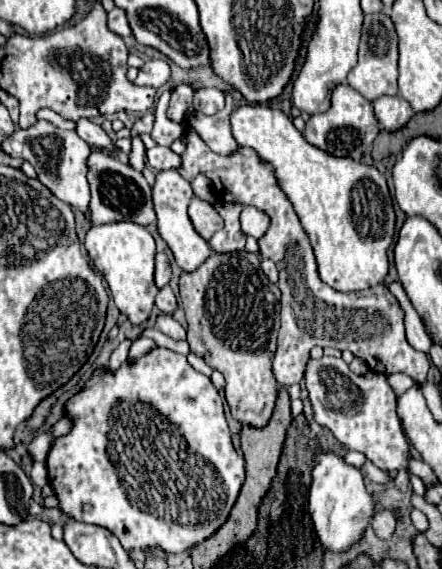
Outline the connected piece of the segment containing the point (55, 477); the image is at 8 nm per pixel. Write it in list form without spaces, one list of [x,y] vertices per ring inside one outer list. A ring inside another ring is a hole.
[[[155,347],[153,351],[143,355],[137,363],[123,363],[123,367],[115,375],[107,371],[95,371],[95,375],[87,381],[85,389],[67,403],[67,413],[69,417],[75,419],[75,427],[65,437],[59,437],[53,441],[53,447],[47,459],[49,483],[55,489],[55,495],[59,499],[59,509],[63,513],[71,515],[77,521],[93,523],[109,529],[121,541],[125,551],[133,551],[133,549],[145,551],[151,547],[161,547],[165,553],[183,553],[193,549],[197,543],[203,543],[205,539],[213,537],[215,531],[225,523],[225,519],[229,519],[229,511],[233,509],[233,503],[237,501],[237,495],[245,481],[245,461],[243,457],[239,457],[239,453],[231,443],[231,433],[227,427],[223,399],[219,391],[215,389],[209,377],[201,375],[187,363],[185,355],[173,353],[165,347]]]

